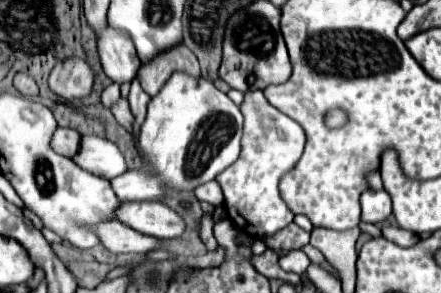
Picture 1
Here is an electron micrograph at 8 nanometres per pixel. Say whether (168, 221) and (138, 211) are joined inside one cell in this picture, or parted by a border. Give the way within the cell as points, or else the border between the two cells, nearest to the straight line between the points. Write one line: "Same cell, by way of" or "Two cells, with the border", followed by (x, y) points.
Same cell, by way of (154, 210)

